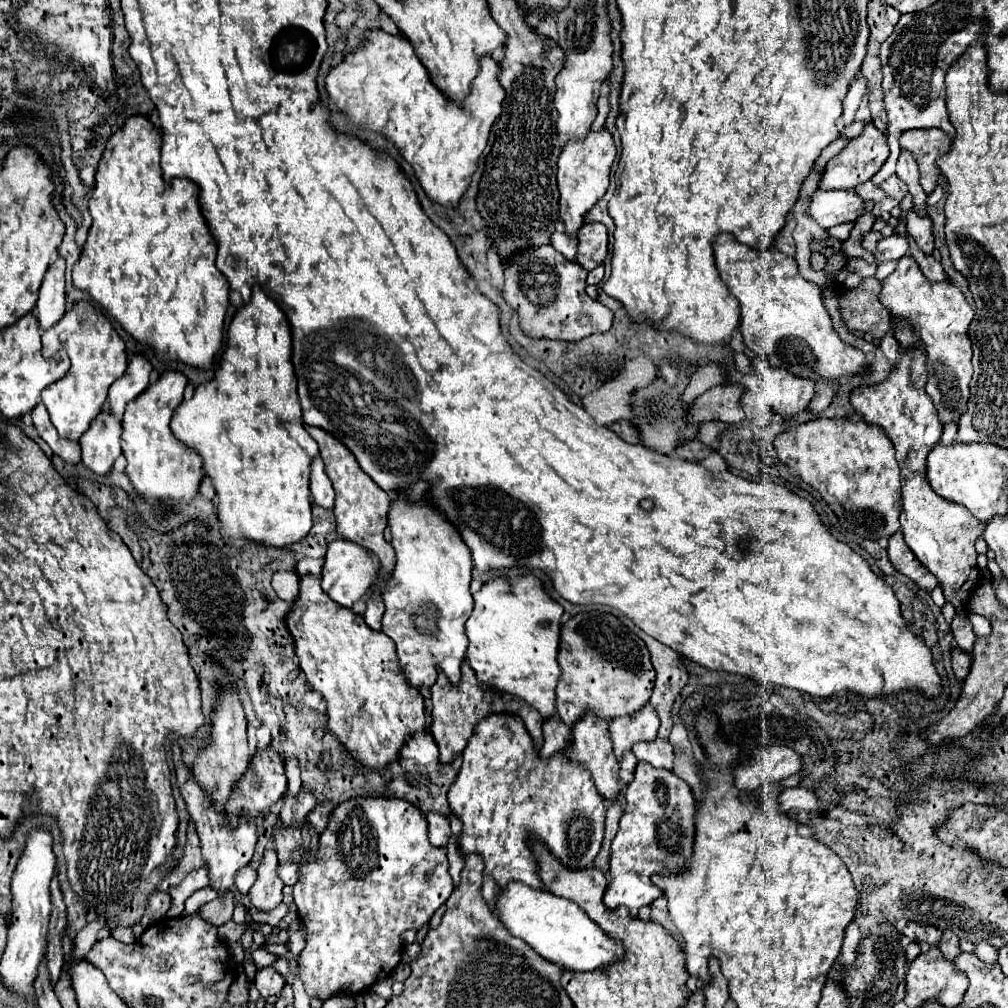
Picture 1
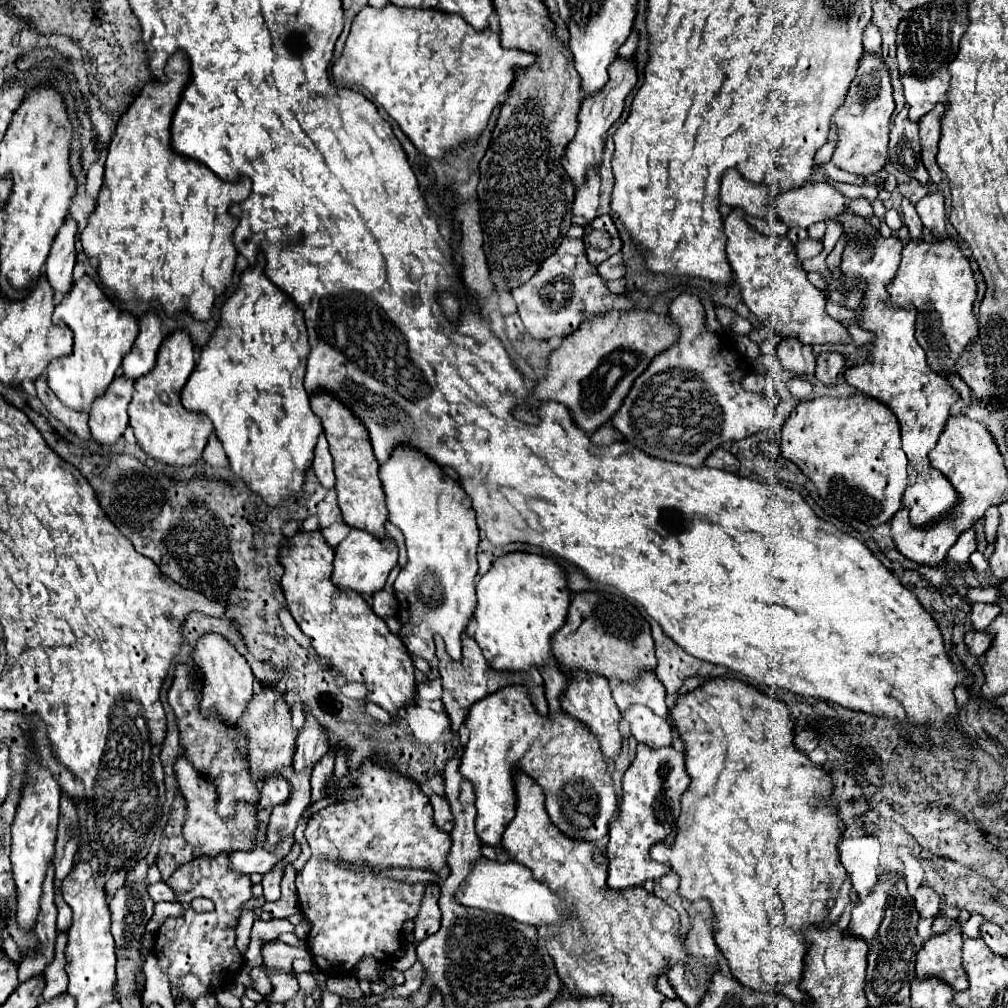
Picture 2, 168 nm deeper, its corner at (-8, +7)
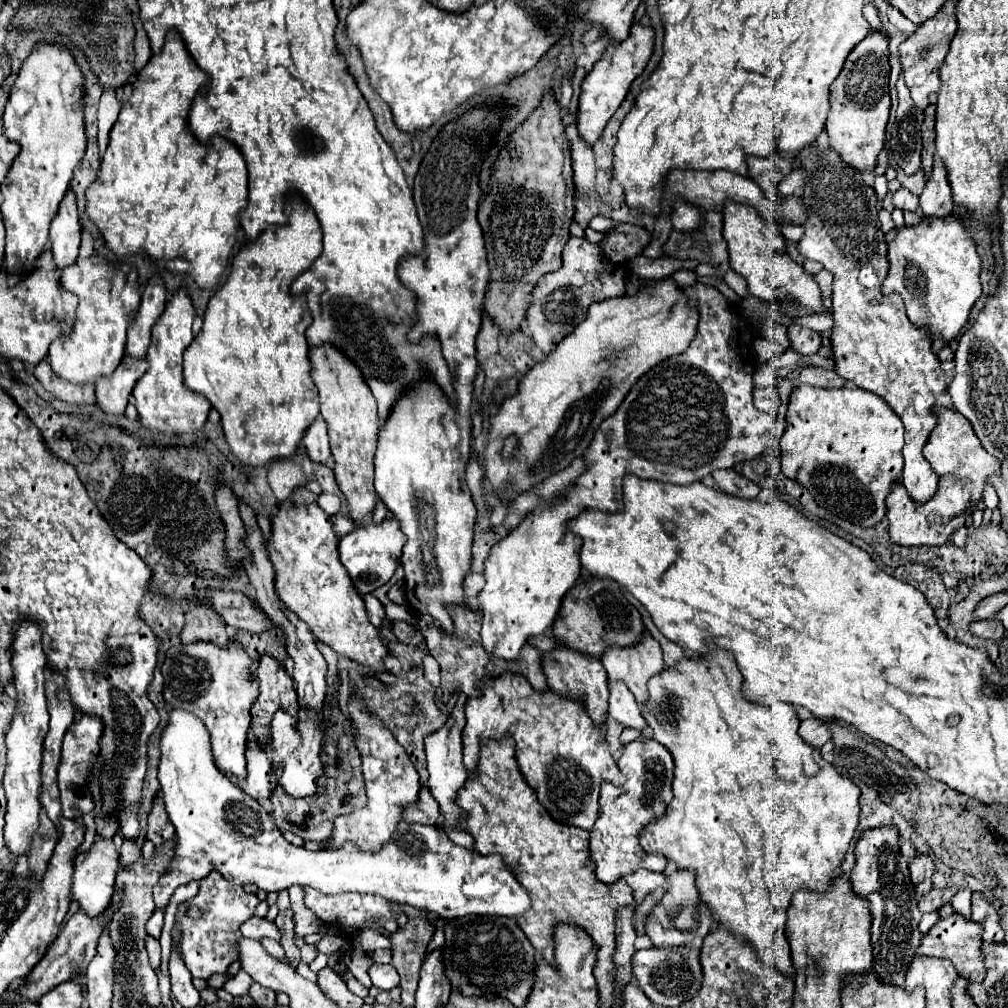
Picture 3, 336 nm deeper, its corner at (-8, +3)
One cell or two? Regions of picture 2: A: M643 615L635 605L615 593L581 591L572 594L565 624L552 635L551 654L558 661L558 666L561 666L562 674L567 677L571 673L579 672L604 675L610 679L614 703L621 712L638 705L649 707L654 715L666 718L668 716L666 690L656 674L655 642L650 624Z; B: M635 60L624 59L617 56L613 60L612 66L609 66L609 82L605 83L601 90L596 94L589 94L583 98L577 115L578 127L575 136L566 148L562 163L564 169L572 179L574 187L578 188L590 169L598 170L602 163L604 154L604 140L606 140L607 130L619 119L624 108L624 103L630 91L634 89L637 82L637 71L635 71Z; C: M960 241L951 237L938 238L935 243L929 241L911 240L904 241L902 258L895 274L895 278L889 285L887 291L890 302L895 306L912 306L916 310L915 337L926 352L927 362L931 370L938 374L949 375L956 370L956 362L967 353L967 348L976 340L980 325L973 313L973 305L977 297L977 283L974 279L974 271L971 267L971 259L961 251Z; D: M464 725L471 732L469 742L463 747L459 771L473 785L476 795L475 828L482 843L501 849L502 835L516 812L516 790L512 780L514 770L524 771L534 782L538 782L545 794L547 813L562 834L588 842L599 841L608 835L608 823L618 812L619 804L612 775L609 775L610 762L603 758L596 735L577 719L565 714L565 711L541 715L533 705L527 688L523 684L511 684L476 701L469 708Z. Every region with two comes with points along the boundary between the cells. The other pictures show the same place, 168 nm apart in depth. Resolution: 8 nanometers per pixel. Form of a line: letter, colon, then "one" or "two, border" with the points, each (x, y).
A: two, border (655, 670), (645, 669), (633, 681), (613, 681), (611, 683)
B: one
C: one
D: one

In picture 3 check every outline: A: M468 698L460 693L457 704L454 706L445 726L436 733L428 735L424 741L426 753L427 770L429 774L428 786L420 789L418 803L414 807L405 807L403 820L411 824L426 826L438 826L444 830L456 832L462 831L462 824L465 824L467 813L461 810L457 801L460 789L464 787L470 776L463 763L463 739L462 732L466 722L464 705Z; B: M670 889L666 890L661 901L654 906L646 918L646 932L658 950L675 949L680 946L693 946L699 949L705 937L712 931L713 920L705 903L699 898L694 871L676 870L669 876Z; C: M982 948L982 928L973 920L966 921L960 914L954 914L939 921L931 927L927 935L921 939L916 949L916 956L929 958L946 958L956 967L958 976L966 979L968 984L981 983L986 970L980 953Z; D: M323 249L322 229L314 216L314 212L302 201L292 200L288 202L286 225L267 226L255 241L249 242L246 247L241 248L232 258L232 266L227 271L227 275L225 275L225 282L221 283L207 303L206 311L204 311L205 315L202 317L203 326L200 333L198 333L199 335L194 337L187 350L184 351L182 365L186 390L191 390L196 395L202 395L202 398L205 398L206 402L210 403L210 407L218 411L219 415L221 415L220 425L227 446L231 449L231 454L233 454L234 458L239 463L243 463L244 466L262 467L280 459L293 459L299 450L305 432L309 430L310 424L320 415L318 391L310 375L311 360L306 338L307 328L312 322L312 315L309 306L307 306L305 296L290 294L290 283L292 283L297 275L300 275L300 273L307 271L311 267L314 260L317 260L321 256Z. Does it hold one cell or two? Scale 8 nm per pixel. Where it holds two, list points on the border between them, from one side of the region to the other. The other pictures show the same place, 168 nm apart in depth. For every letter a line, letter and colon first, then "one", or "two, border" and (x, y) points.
A: two, border (428, 786), (439, 807), (438, 825)
B: one
C: one
D: one

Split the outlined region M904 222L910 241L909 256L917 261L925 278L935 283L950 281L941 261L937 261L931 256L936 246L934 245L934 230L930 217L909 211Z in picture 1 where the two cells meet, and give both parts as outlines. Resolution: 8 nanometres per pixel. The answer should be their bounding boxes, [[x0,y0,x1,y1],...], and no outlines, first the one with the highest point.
[[904,211,936,255],[909,237,950,283]]

